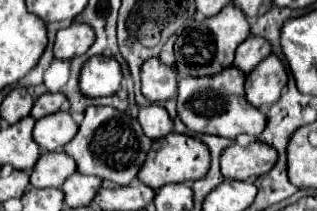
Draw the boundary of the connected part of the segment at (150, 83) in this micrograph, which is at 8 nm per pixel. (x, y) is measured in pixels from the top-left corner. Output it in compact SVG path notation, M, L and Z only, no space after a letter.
M150 58L142 66L142 94L152 102L176 98L178 70L172 64L162 64L160 58Z

